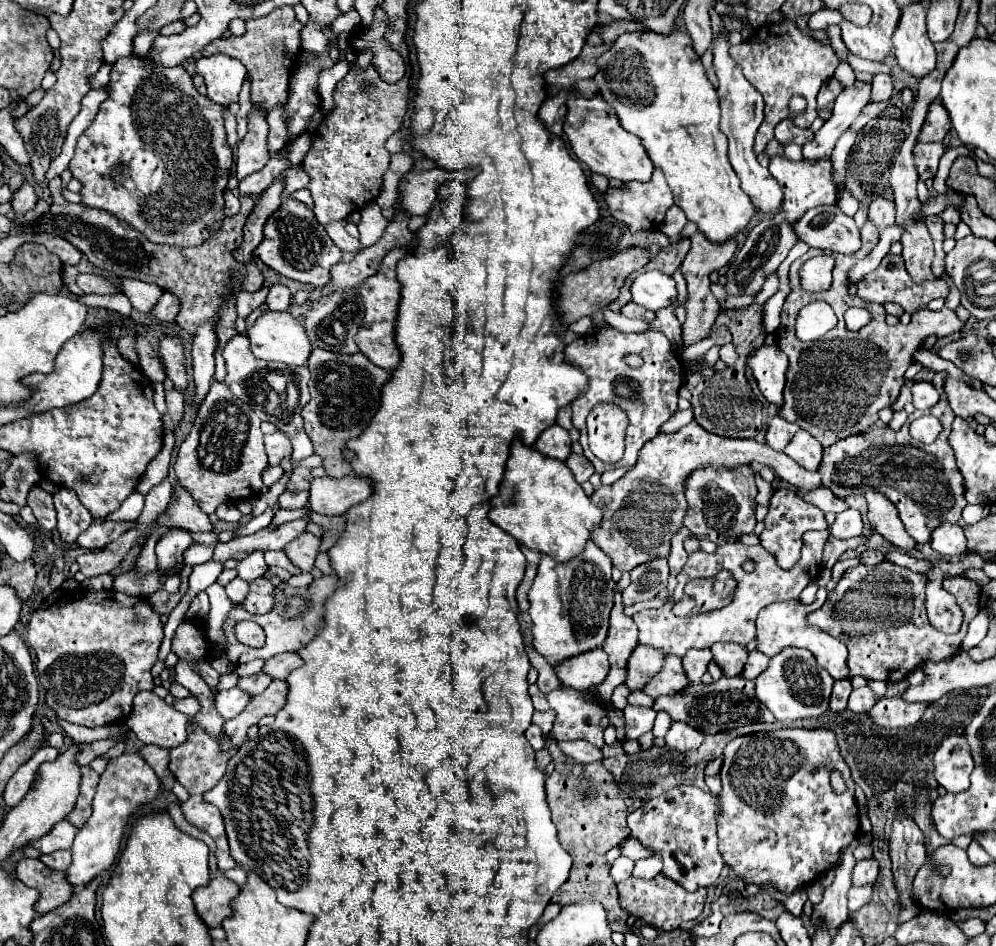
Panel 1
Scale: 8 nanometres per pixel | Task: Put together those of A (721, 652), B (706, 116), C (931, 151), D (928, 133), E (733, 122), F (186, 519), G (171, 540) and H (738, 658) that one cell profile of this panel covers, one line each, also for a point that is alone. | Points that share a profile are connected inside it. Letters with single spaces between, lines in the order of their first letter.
A H
B
C
D
E
F
G

